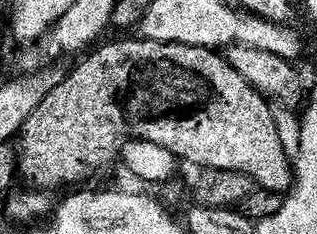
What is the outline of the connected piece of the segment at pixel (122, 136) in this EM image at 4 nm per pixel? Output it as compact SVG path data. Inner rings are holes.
M142 38L135 40L115 40L112 44L104 43L96 47L75 69L64 75L57 87L33 110L33 114L23 123L23 130L17 137L17 148L19 153L19 176L27 179L32 189L52 190L51 188L67 188L70 184L83 186L86 180L91 180L94 176L102 174L106 168L111 168L120 159L124 146L129 140L144 140L153 142L165 150L169 150L180 161L188 160L191 164L196 164L196 169L206 170L233 170L237 174L245 174L262 191L278 192L280 194L290 193L293 187L293 160L285 154L285 146L281 146L281 137L277 135L277 126L273 122L271 113L272 105L257 91L218 51L209 48L194 48L184 44L166 44L165 42L153 42Z

